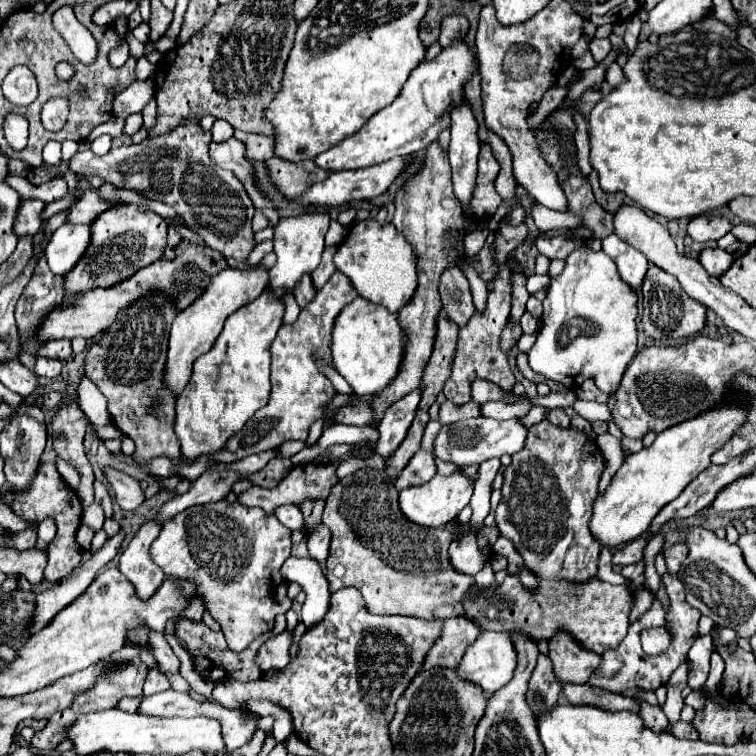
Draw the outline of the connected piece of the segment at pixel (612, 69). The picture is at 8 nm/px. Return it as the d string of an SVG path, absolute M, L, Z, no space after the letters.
M611 63L611 65L607 67L605 81L607 81L611 87L617 87L621 81L625 81L625 77L623 77L623 69L621 69L617 63Z

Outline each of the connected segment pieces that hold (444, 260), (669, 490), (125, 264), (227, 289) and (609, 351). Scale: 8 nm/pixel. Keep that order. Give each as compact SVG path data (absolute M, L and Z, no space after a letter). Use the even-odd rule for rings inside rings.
M433 141L427 147L425 163L421 171L409 179L395 195L395 215L393 225L401 235L407 239L407 243L413 247L417 255L417 271L419 271L419 287L413 295L413 299L399 311L399 325L403 325L403 333L407 333L407 349L405 349L405 361L399 371L399 377L383 389L383 393L375 393L371 407L375 413L375 421L371 427L377 427L383 419L383 413L389 405L411 393L419 387L419 377L423 377L423 365L427 365L427 357L431 357L431 341L435 341L435 317L439 317L441 311L441 299L439 299L439 277L443 271L447 271L451 265L459 263L459 259L465 259L463 249L463 213L461 205L453 193L451 185L451 165L447 159L447 153L439 145L439 141Z
M725 403L717 409L703 413L697 419L683 421L657 433L651 447L629 455L619 471L613 475L605 493L599 493L593 503L593 517L589 521L591 535L601 543L601 547L615 549L627 541L643 535L655 513L663 505L671 503L679 493L711 463L711 455L727 443L727 439L743 425L747 411L735 403Z
M115 205L101 213L91 227L93 237L87 253L77 263L77 267L65 275L65 301L69 301L71 295L85 293L95 287L111 287L119 281L125 281L135 271L155 263L167 245L167 221L147 207Z
M263 265L249 267L249 269L233 269L233 267L227 267L227 269L219 271L211 279L211 285L203 291L203 297L199 297L199 301L193 301L187 309L183 309L175 317L175 321L171 325L169 353L167 353L167 371L165 371L167 387L175 395L187 385L187 381L191 377L193 361L199 355L207 353L213 347L215 339L223 331L225 319L231 313L235 313L237 309L241 309L243 305L247 305L253 299L257 299L267 287L269 287L269 271Z
M587 245L583 249L573 251L565 259L565 271L551 279L551 283L559 285L557 299L551 301L549 297L543 301L543 315L541 315L541 331L537 335L537 341L533 349L529 351L529 365L533 371L545 375L551 381L563 383L565 387L577 387L587 379L593 379L593 383L603 393L615 393L621 377L635 357L637 351L637 295L631 291L631 287L621 281L615 263L603 253L591 251Z

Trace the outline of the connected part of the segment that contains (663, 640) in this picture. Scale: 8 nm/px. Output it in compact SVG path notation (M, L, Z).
M665 629L641 631L641 645L647 655L655 655L657 651L665 651L669 647L669 635Z

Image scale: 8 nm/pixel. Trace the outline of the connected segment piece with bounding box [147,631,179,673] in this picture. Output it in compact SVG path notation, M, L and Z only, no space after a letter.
M149 631L147 635L147 643L159 663L159 667L165 671L165 673L179 673L179 659L177 655L173 653L173 649L169 647L169 643L165 641L165 635L163 633L157 633L157 631Z

